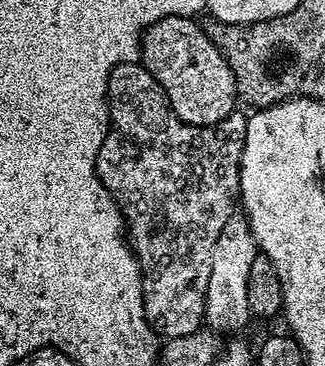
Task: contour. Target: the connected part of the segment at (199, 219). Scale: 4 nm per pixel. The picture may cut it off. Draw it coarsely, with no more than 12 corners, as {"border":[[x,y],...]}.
{"border":[[144,65],[109,73],[97,178],[158,338],[205,321],[247,117],[188,125]]}

